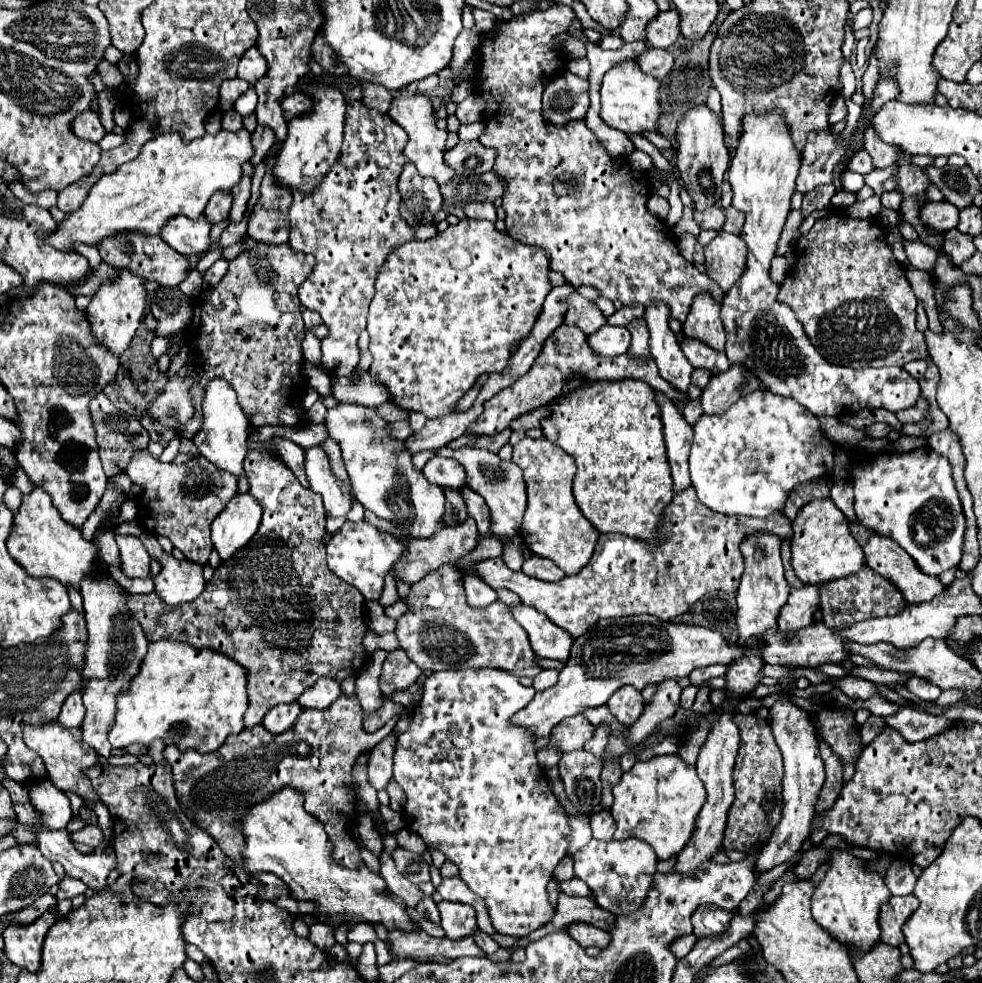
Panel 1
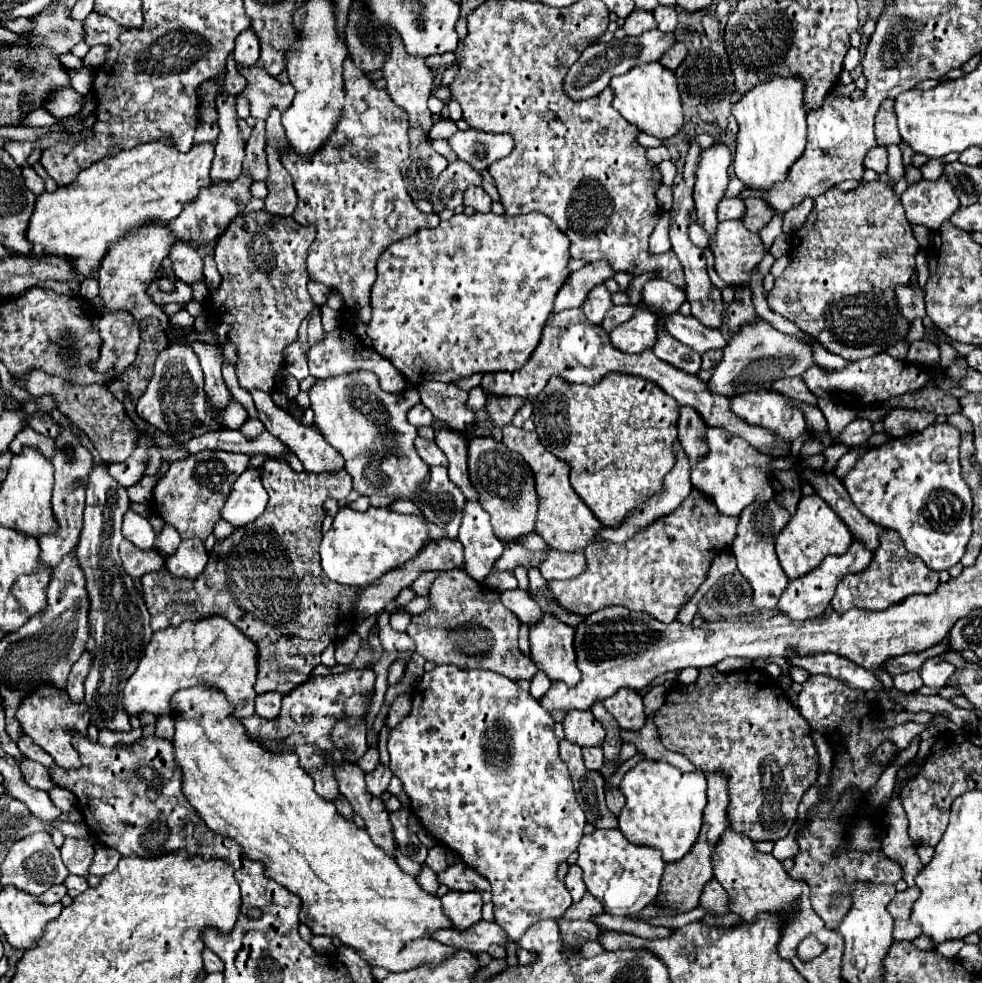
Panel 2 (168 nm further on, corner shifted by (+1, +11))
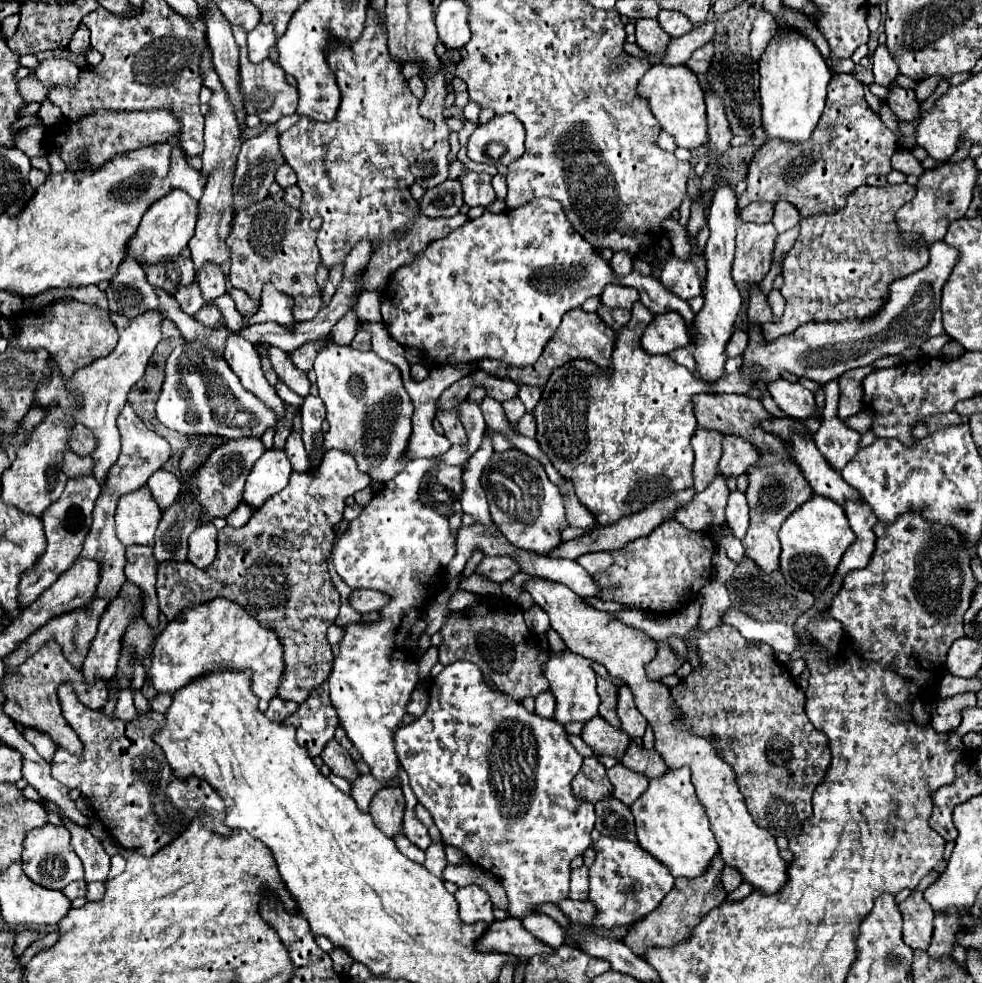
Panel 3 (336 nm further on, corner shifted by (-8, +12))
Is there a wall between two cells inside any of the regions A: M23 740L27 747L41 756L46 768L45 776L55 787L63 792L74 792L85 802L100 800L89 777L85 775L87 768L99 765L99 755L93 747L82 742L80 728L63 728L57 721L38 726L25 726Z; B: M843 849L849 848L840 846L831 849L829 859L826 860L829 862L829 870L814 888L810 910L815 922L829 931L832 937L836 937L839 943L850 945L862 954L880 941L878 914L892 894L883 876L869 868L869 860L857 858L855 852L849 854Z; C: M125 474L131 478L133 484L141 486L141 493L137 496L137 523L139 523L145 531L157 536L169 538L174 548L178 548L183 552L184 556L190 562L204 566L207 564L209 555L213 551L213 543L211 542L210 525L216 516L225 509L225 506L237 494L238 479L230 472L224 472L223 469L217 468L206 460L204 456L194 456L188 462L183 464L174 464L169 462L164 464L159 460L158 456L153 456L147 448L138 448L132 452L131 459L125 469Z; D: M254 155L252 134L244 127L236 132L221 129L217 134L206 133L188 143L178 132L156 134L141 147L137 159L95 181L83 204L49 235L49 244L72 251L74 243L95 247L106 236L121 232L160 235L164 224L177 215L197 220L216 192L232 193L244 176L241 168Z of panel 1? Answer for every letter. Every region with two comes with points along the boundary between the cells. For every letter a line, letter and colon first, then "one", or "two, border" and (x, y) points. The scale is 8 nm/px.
A: one
B: one
C: one
D: one

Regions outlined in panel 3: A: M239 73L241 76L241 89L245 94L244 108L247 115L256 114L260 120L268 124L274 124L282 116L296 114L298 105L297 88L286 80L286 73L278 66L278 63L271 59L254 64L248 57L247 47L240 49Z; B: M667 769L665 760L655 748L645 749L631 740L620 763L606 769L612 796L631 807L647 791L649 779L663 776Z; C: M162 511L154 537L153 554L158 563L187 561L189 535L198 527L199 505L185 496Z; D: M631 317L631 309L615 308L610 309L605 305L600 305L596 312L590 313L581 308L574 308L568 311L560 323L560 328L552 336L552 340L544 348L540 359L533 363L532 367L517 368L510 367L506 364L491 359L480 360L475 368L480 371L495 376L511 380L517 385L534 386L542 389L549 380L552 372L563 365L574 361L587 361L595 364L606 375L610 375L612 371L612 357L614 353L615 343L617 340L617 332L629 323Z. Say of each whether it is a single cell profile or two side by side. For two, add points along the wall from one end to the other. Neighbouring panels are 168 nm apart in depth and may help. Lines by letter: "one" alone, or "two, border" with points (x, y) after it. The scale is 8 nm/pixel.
A: one
B: two, border (620, 763), (638, 773), (642, 773), (648, 779)
C: one
D: two, border (595, 313), (605, 323), (615, 333)

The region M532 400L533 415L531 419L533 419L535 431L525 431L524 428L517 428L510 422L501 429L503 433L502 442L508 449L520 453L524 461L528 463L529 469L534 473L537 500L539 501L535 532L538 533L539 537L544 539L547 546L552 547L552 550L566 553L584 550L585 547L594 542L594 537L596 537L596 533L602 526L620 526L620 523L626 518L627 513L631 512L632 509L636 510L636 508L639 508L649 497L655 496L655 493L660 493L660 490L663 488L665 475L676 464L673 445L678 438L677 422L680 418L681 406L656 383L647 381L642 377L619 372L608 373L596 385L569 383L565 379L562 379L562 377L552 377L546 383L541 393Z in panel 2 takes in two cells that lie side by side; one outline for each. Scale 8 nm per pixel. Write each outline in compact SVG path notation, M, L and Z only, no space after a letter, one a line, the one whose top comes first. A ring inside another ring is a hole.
M610 372L602 378L596 385L575 384L569 383L562 377L552 377L546 383L544 389L536 398L533 398L533 423L535 425L535 433L538 433L540 442L544 445L545 449L552 453L555 457L559 457L570 467L569 481L572 489L576 491L578 497L584 501L584 504L590 508L594 513L596 519L600 521L602 526L612 527L620 526L620 523L626 518L627 513L632 509L639 508L644 501L649 497L655 496L655 493L660 493L663 488L665 475L676 464L676 455L674 452L674 443L678 438L677 422L680 418L679 403L665 393L656 383L647 381L642 377L634 375L622 374L619 372Z
M511 422L501 430L504 445L508 449L520 453L524 461L528 463L529 469L534 473L537 500L539 501L535 532L544 539L547 546L552 547L552 550L572 553L584 550L585 547L591 545L602 525L590 508L578 497L576 491L572 489L569 481L570 467L568 463L549 453L535 431L517 428Z

